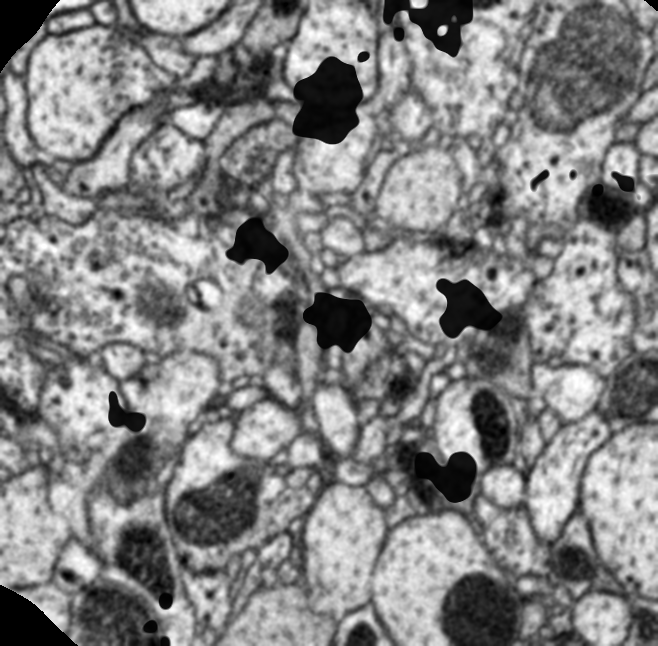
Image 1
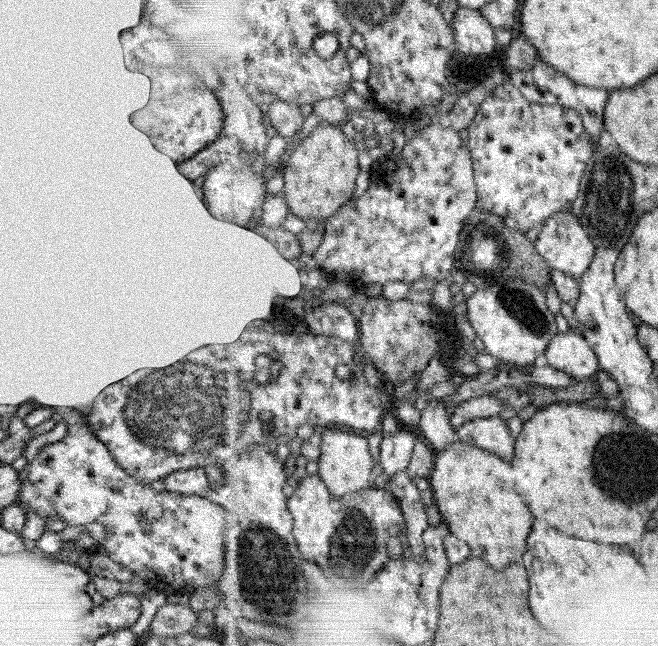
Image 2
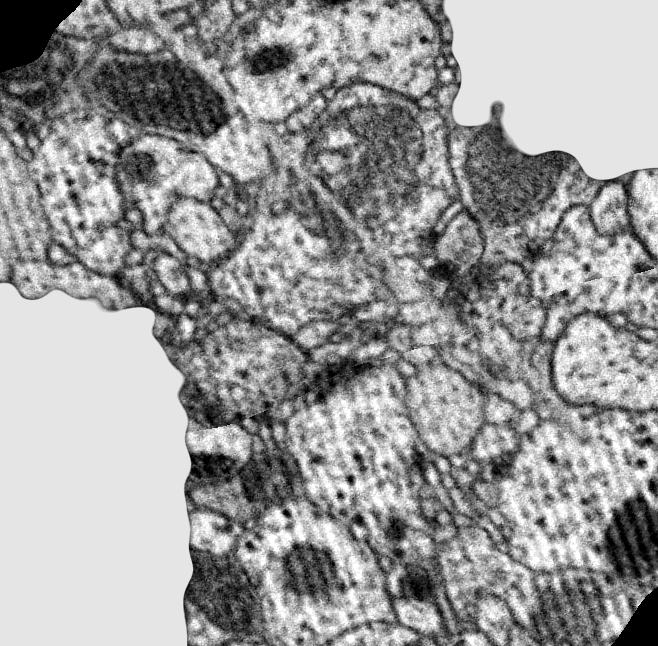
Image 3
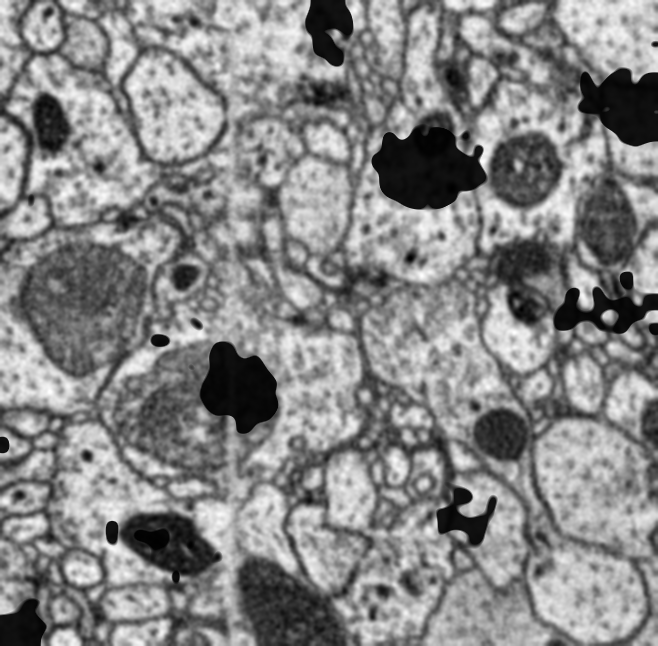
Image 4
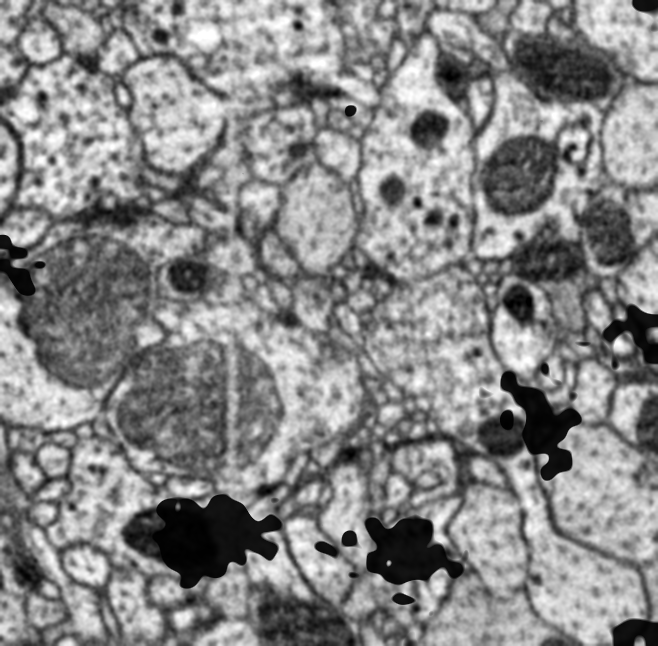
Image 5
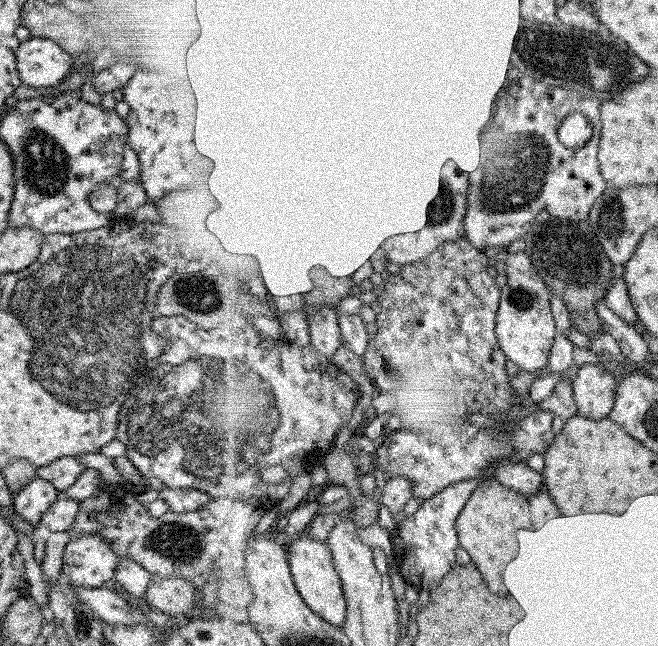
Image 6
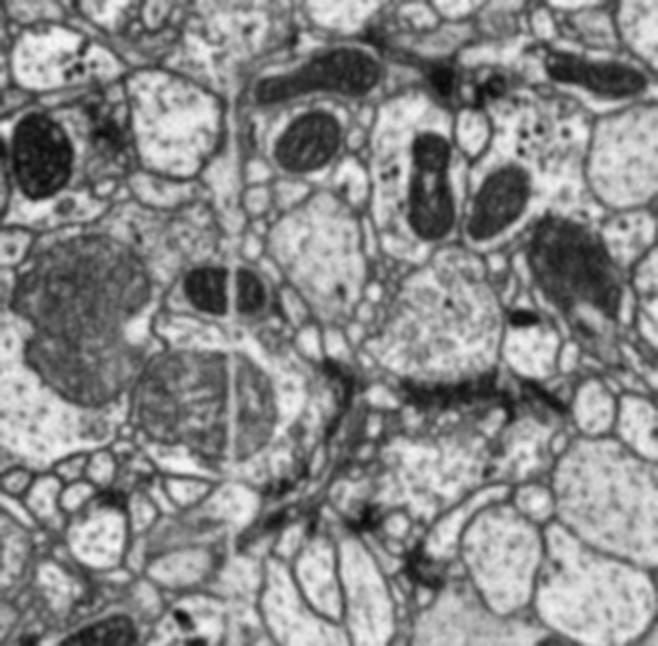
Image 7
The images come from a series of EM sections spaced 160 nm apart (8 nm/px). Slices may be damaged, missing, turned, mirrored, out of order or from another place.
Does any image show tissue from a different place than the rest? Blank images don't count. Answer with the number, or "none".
none

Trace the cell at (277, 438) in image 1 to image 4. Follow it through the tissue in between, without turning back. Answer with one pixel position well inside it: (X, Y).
(352, 497)

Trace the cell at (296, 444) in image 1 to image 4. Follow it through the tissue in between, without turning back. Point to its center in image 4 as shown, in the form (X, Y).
(397, 461)

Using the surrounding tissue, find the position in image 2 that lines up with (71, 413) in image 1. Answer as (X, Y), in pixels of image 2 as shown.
(179, 551)

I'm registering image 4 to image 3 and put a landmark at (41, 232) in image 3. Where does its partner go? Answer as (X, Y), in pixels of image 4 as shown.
(462, 583)

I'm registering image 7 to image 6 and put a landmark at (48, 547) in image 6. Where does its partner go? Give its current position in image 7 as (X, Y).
(49, 536)

